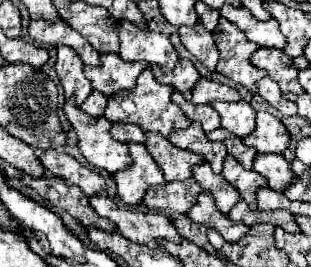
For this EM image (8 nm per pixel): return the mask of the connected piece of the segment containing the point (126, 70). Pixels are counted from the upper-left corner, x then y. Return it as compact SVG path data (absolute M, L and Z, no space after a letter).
M104 53L100 55L100 59L102 59L100 67L84 67L84 73L92 81L92 87L104 93L106 97L118 91L132 89L136 85L138 75L150 67L150 65L144 65L142 61L126 63L120 59L120 55L114 55L114 53Z

